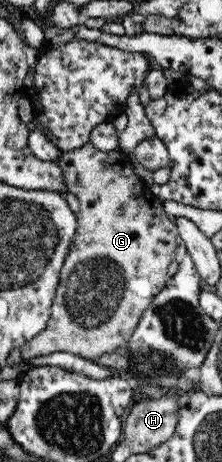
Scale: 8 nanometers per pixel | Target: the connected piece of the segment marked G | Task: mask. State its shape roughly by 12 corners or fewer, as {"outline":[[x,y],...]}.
{"outline":[[61,149],[80,201],[47,325],[21,347],[127,345],[180,235],[123,149]]}

